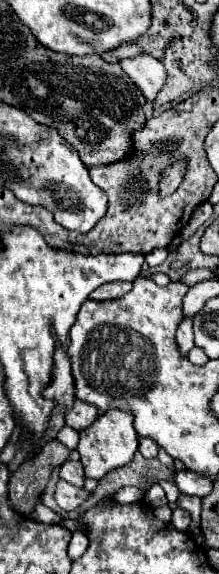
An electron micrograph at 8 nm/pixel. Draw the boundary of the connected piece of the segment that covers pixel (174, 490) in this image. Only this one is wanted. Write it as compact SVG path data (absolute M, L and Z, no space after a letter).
M152 479L150 483L146 481L146 489L148 489L152 483L158 483L158 485L162 485L162 489L166 491L166 497L168 497L168 501L170 501L170 503L174 503L174 501L178 499L180 491L178 491L178 487L176 487L172 481L166 481L166 479Z

